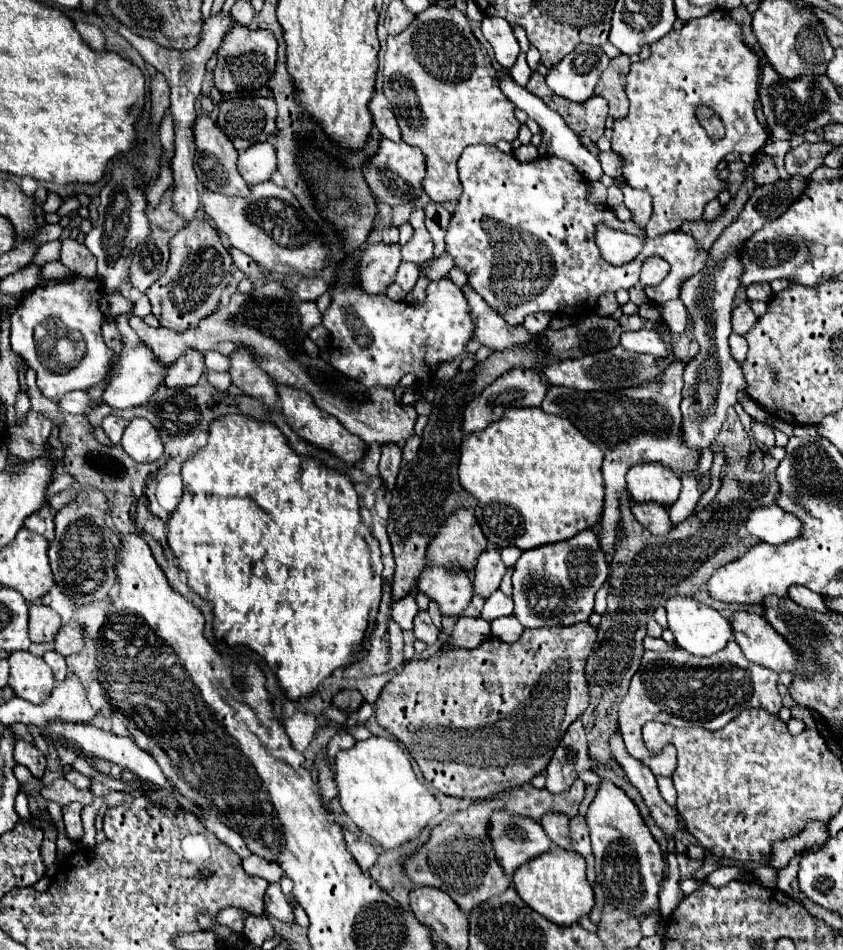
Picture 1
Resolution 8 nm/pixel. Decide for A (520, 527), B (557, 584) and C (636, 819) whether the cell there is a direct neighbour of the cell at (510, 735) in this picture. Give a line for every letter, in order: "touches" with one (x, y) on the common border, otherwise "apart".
A: apart
B: touches (556, 625)
C: apart

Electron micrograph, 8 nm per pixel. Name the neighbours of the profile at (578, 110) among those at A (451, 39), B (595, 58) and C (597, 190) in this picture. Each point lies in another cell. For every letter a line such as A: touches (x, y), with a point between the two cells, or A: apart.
A: apart
B: touches (563, 97)
C: apart

